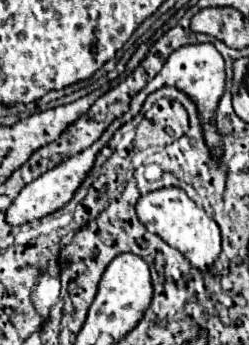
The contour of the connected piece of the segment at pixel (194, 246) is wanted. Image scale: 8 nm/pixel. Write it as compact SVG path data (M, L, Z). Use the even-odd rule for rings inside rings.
M170 186L148 192L138 198L136 212L146 230L158 234L166 244L180 250L196 268L206 268L220 254L220 228L214 218L210 218L204 208L196 206L192 198L182 188Z

